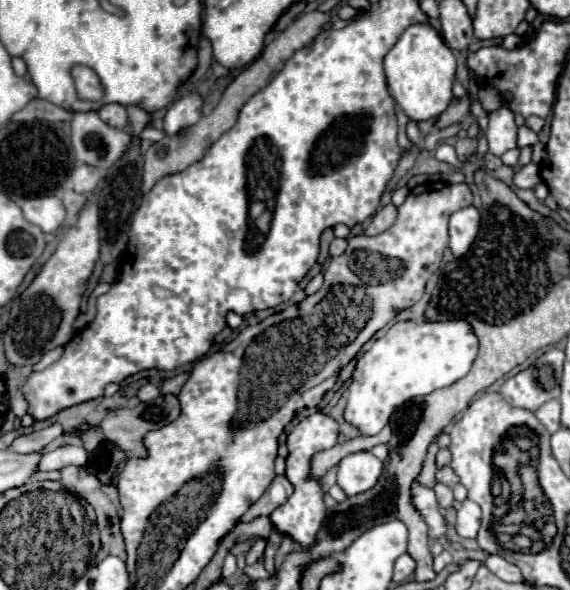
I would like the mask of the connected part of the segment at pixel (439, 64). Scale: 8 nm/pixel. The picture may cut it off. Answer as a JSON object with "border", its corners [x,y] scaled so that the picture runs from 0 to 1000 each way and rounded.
{"border":[[[751,37],[723,41],[705,54],[698,71],[674,98],[674,122],[688,166],[726,207],[775,193],[793,169],[800,98],[793,85],[779,75],[772,54]]]}

